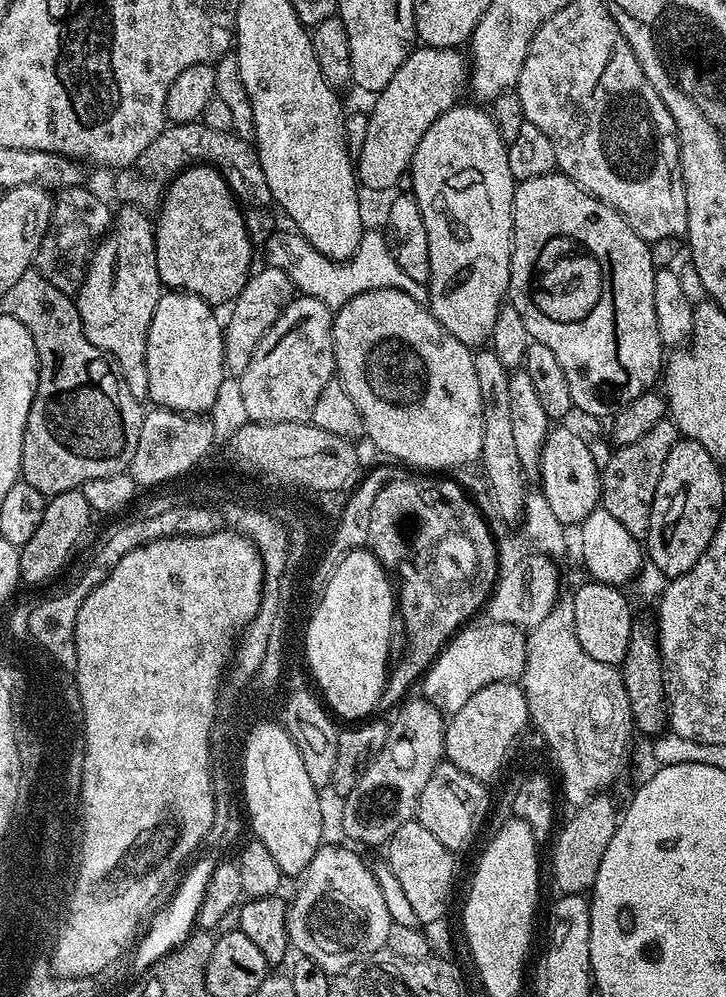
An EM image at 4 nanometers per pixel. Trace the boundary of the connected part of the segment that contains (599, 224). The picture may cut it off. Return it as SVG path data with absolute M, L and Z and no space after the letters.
M563 174L539 176L529 180L521 180L516 185L516 193L512 199L512 265L510 266L510 282L508 283L507 299L518 314L522 314L522 322L526 326L532 340L542 342L542 346L550 346L554 350L554 358L562 366L562 374L566 374L566 382L570 385L570 398L573 409L578 413L585 412L588 416L611 417L622 406L634 402L643 392L649 391L652 384L657 383L662 372L662 341L658 334L658 318L654 314L654 278L657 265L652 262L652 250L649 241L635 232L624 221L624 215L604 204L597 196L591 196L585 188L579 188Z

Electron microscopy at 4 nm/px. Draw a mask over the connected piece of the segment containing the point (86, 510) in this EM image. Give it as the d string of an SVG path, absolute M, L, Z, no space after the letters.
M72 488L48 500L46 510L42 514L42 523L38 530L20 547L20 578L25 585L44 584L64 563L68 555L76 548L76 543L84 536L88 523L94 519L92 508L83 497L81 489Z

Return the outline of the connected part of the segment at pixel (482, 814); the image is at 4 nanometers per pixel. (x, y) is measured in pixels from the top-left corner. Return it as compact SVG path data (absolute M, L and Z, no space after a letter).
M441 762L422 789L414 819L426 826L426 830L430 830L430 834L434 834L434 838L446 846L446 850L461 854L475 842L488 816L488 792L484 788L487 787L481 781L470 778L470 774L462 774L458 766Z

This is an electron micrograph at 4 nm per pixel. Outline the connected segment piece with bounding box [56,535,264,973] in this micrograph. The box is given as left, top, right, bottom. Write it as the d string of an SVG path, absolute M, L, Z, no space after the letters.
M163 536L160 539L151 540L148 544L142 545L140 548L130 550L130 554L126 554L119 560L114 566L114 570L110 570L110 574L100 585L93 590L91 594L86 598L86 602L82 602L82 606L78 610L76 615L76 625L74 626L74 646L76 647L76 682L77 692L80 695L80 714L82 717L82 737L84 741L84 761L82 762L81 778L84 779L84 794L85 803L84 807L78 813L78 821L81 826L81 858L80 864L77 866L77 882L74 883L75 896L74 899L74 919L68 920L67 927L64 928L63 936L60 939L60 945L56 951L56 969L59 969L62 973L90 973L92 969L100 968L101 965L107 964L109 960L112 960L112 956L116 956L120 949L124 947L125 941L132 935L132 929L135 927L136 919L140 916L141 908L151 900L152 893L156 892L157 888L160 888L160 884L163 883L164 877L168 876L169 872L172 872L181 856L184 856L185 852L194 850L201 847L204 842L204 836L210 831L212 823L215 818L215 794L213 792L212 783L212 769L210 767L210 749L208 750L208 743L212 740L212 732L214 732L214 726L211 723L212 719L212 701L215 696L216 680L219 679L220 667L223 667L225 657L228 656L228 649L231 648L231 638L235 636L235 632L239 631L240 625L244 624L248 617L251 617L252 612L256 609L257 597L262 593L264 586L264 579L260 576L260 570L262 569L262 563L259 555L245 544L244 540L239 540L236 536L212 536L205 540L169 540L167 536Z

